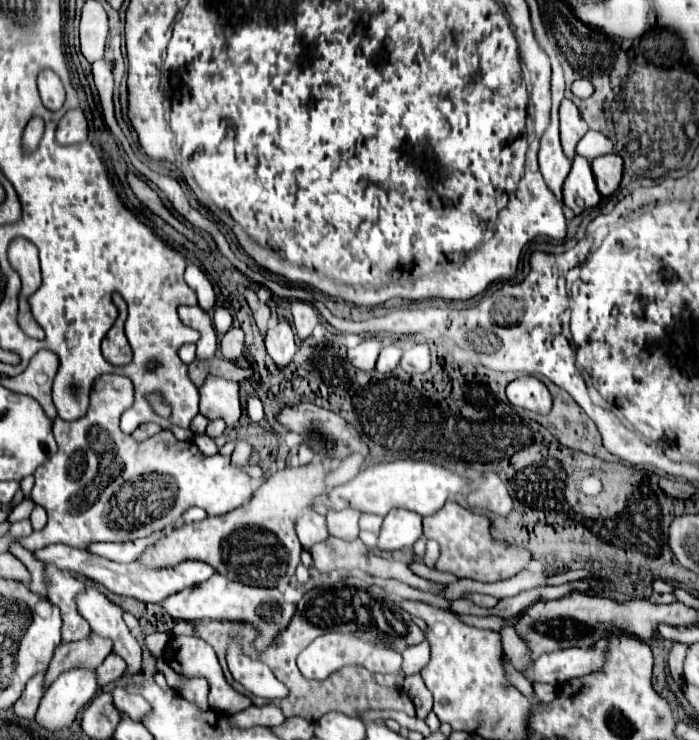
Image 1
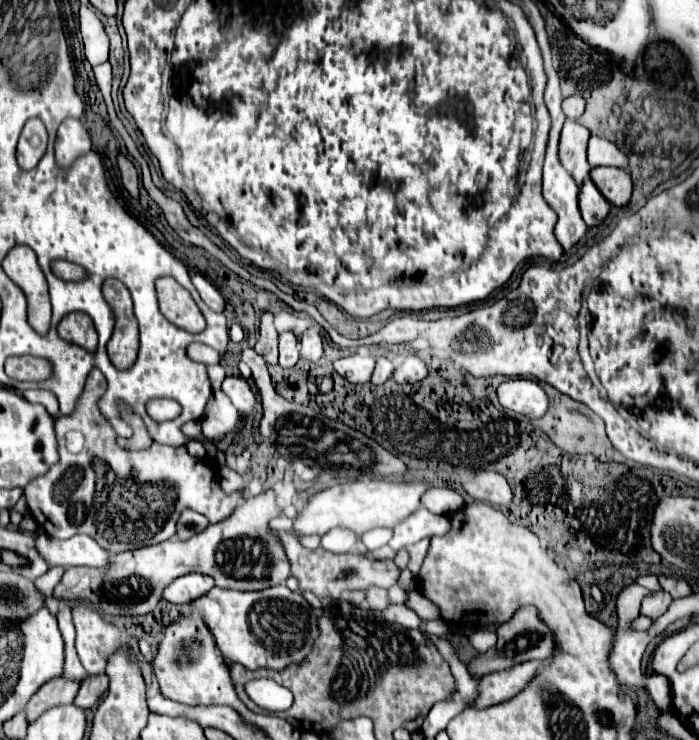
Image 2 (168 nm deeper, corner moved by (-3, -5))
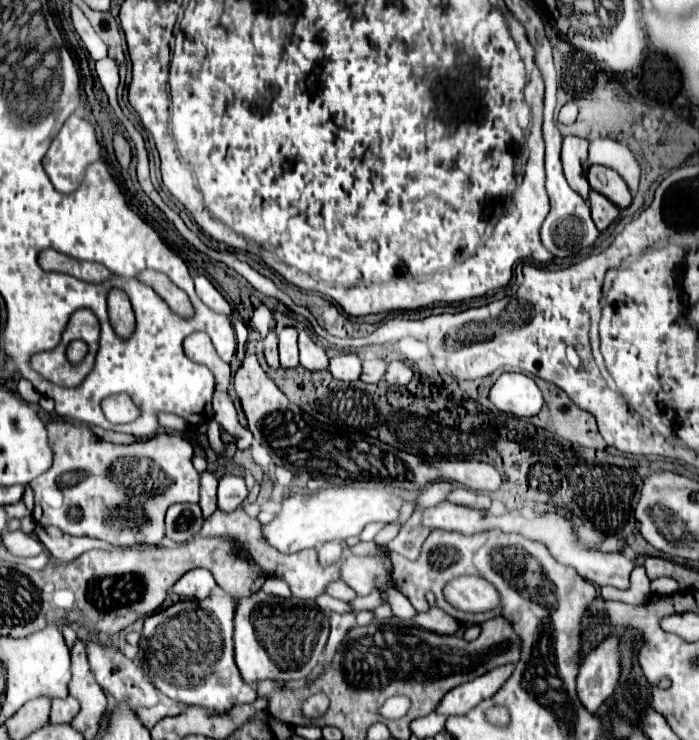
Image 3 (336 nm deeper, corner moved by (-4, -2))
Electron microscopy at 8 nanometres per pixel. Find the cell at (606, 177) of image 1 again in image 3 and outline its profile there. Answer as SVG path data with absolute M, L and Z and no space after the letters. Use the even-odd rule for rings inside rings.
M590 166L588 182L592 190L604 194L618 208L628 208L632 204L632 194L628 190L628 184L624 182L624 178L620 178L620 174L616 174L616 170L606 166Z

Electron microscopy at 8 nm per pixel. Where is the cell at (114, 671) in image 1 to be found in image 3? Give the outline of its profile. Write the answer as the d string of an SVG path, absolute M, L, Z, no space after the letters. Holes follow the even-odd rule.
M68 696L62 700L56 698L56 700L52 700L50 720L52 722L70 722L78 710L80 710L80 702L76 702L74 696Z

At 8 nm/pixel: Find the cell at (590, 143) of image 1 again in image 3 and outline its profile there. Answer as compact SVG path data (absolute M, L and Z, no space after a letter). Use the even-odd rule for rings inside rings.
M596 138L590 142L588 162L602 164L602 166L616 170L626 180L626 184L632 188L632 194L636 194L640 166L628 146L612 140L612 138Z

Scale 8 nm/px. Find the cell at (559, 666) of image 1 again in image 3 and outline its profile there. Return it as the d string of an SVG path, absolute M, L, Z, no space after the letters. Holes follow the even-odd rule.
M498 666L496 670L490 670L488 674L468 682L468 684L460 684L458 688L452 688L440 702L438 712L442 714L466 714L468 710L472 710L474 706L478 706L480 700L492 698L492 694L496 694L506 680L512 676L514 666Z

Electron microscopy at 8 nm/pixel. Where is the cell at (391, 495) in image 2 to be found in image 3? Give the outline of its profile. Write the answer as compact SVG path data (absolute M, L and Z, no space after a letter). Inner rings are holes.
M334 486L314 494L296 494L284 500L280 514L270 524L264 524L262 532L274 548L290 554L304 548L318 548L328 540L358 536L370 522L396 522L404 502L406 500L402 496L376 486Z

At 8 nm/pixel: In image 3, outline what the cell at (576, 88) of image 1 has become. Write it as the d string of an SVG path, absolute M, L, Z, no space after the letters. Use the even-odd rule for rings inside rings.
M568 102L568 104L562 106L562 110L560 110L560 114L558 114L558 120L560 120L562 124L572 124L572 122L576 120L576 116L578 116L578 106L572 104L572 102Z

